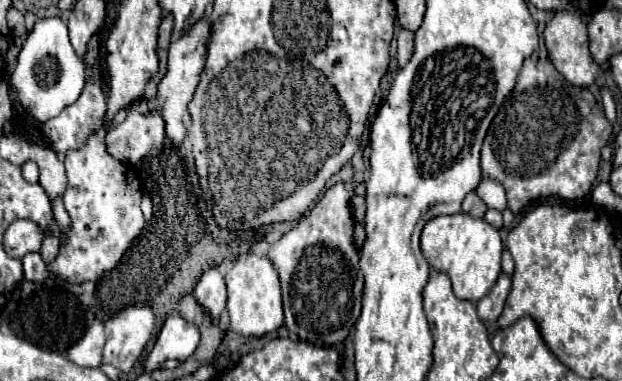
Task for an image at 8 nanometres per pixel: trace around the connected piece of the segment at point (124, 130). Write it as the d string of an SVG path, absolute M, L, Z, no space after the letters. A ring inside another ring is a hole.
M130 108L126 120L108 130L106 150L122 164L136 164L152 146L160 146L164 136L164 118L160 118L160 110L140 114L136 108Z

